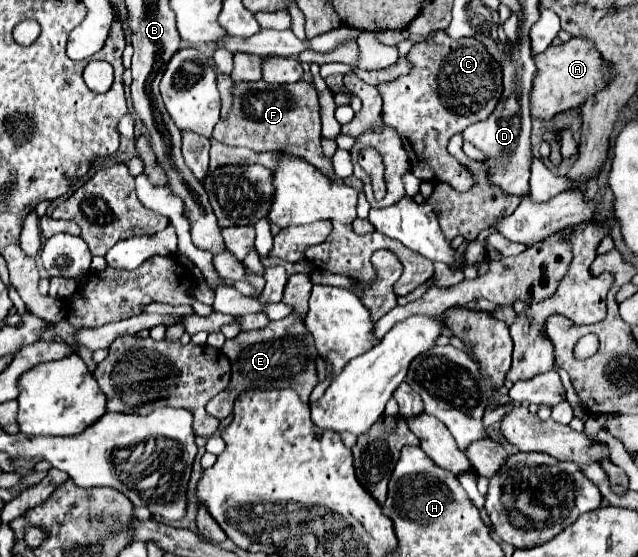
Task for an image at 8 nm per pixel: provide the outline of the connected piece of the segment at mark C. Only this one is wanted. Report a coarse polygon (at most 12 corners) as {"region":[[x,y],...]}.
{"region":[[443,31],[411,49],[413,69],[377,85],[413,175],[467,191],[447,153],[503,91],[475,39]]}

